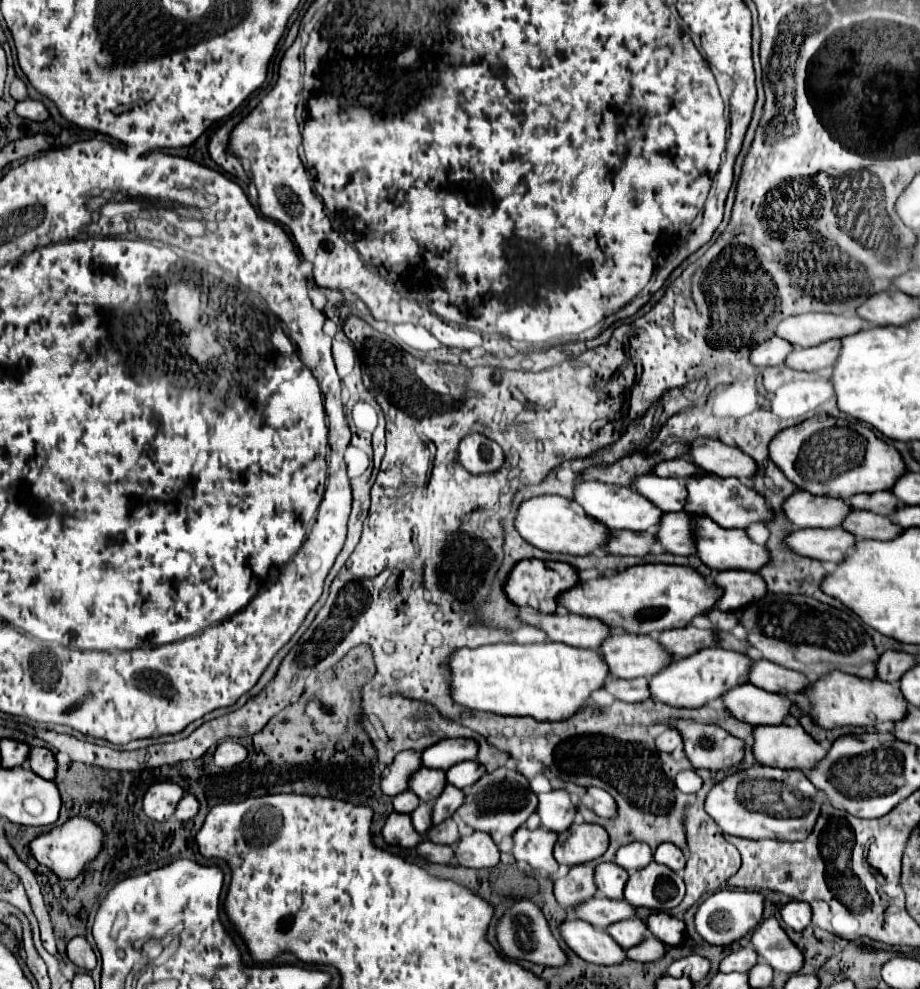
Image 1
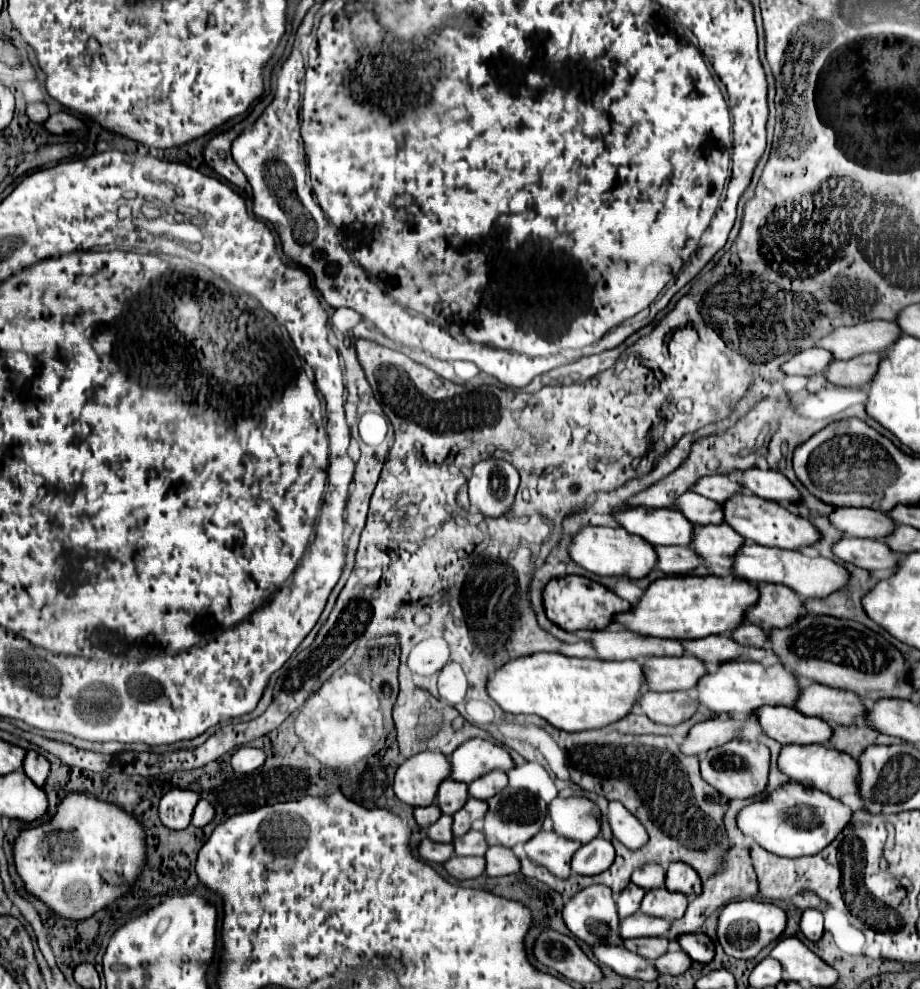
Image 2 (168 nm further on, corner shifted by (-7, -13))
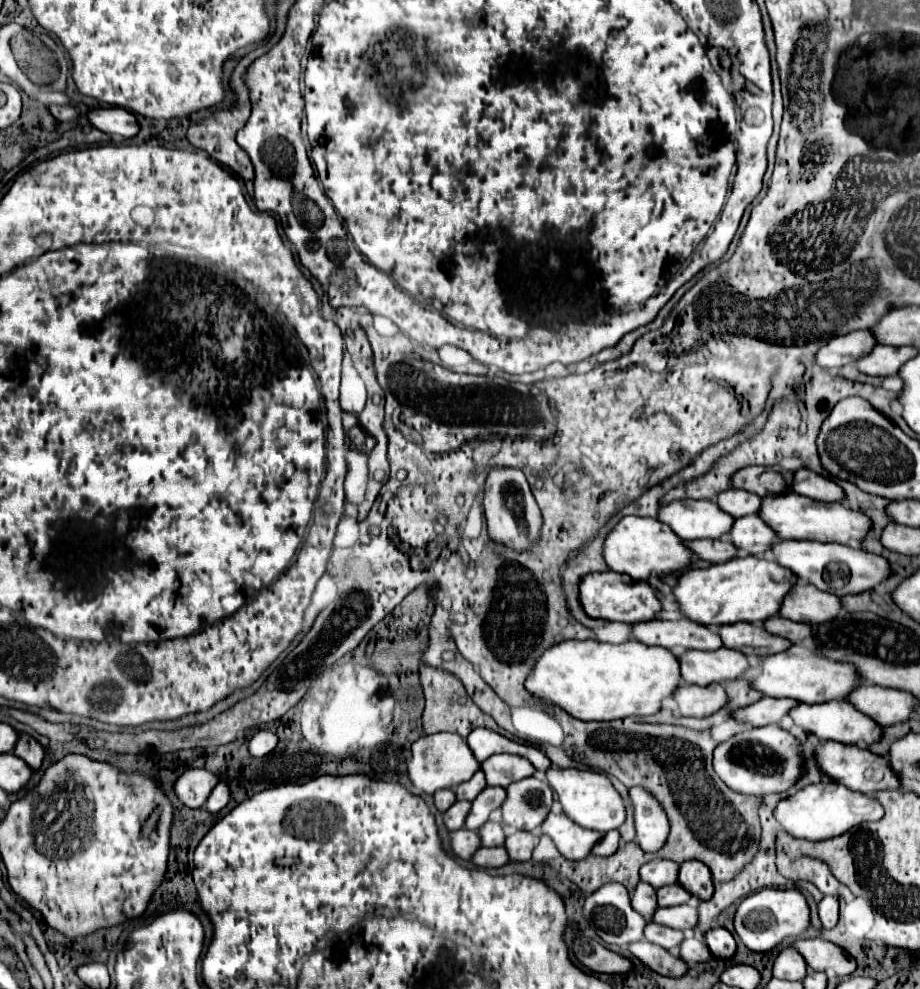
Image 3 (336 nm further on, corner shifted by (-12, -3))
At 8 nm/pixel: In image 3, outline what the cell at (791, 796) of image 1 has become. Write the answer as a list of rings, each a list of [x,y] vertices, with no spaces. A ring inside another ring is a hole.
[[[828,778],[820,780],[818,784],[804,786],[802,790],[798,790],[788,798],[782,798],[774,808],[774,818],[792,838],[802,838],[810,842],[820,842],[832,836],[840,836],[848,832],[852,826],[858,826],[860,822],[880,820],[882,816],[884,810],[874,798],[862,792],[852,792],[846,786],[832,782]]]

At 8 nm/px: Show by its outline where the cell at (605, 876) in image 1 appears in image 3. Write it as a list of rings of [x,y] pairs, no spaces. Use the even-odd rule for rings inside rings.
[[[638,882],[634,894],[632,894],[632,908],[640,912],[646,920],[652,918],[652,910],[656,910],[656,890],[648,882]]]

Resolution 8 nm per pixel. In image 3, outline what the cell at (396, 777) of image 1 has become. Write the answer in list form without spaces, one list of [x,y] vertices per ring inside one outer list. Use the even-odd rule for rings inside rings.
[[[430,734],[418,738],[412,744],[412,758],[408,760],[408,778],[422,792],[434,794],[436,790],[454,788],[460,782],[466,782],[478,768],[480,764],[476,762],[476,758],[472,758],[472,752],[468,750],[464,738],[460,738],[458,734]]]

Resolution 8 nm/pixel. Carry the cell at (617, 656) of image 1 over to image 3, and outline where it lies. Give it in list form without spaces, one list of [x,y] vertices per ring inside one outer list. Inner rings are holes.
[[[724,646],[712,652],[686,650],[678,656],[678,662],[682,682],[700,686],[720,680],[734,680],[748,670],[746,656]]]

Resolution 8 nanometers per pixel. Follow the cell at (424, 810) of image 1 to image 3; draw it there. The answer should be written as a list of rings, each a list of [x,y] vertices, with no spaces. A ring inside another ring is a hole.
[[[464,800],[464,802],[456,802],[452,808],[448,808],[448,810],[444,812],[444,824],[446,824],[446,828],[448,828],[448,830],[458,830],[458,828],[462,828],[468,810],[470,810],[470,802],[466,802],[466,800]]]

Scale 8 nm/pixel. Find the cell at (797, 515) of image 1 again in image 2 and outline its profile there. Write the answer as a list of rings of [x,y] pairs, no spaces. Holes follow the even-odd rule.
[[[837,508],[831,514],[831,520],[847,536],[875,538],[875,540],[889,536],[891,528],[897,526],[891,520],[891,516],[871,508]]]

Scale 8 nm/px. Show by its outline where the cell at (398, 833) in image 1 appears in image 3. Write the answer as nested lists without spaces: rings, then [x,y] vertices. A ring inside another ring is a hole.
[[[460,828],[460,830],[452,832],[450,840],[452,840],[452,852],[462,860],[468,860],[480,848],[478,834],[470,832],[466,828]]]

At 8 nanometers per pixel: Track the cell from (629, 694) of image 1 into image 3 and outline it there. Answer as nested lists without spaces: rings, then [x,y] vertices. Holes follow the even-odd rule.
[[[680,684],[674,694],[672,700],[676,702],[676,710],[680,712],[680,716],[708,716],[714,714],[716,710],[720,710],[726,704],[726,692],[722,684],[708,684],[708,686],[688,686],[688,684]]]

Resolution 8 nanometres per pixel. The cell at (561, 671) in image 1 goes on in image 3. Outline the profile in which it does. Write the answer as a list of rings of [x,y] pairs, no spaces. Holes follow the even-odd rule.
[[[614,622],[608,630],[608,634],[618,634],[614,642],[607,642],[611,644],[596,640],[564,640],[544,650],[524,680],[524,688],[532,696],[560,706],[570,716],[584,722],[648,716],[658,712],[662,698],[672,696],[672,690],[680,684],[676,656],[664,648],[642,646],[640,642],[629,640],[630,624]]]

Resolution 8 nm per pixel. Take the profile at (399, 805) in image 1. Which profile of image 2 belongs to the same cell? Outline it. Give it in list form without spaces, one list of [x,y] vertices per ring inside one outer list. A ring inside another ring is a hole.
[[[437,804],[425,806],[425,808],[415,808],[415,820],[421,828],[429,828],[431,824],[435,824],[435,820],[439,820],[441,810]]]

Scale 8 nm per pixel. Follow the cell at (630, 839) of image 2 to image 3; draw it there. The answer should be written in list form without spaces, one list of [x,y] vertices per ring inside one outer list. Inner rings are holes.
[[[630,788],[630,802],[634,808],[634,826],[636,826],[636,842],[646,852],[656,852],[664,846],[664,838],[668,838],[668,818],[660,804],[640,788]]]

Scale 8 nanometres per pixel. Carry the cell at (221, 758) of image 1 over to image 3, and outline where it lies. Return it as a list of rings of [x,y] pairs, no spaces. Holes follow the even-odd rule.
[[[260,730],[260,732],[256,732],[256,734],[250,738],[250,742],[248,742],[248,752],[250,752],[250,756],[254,756],[254,758],[262,758],[262,756],[266,756],[268,752],[274,750],[276,742],[278,742],[278,738],[276,738],[270,730]]]

